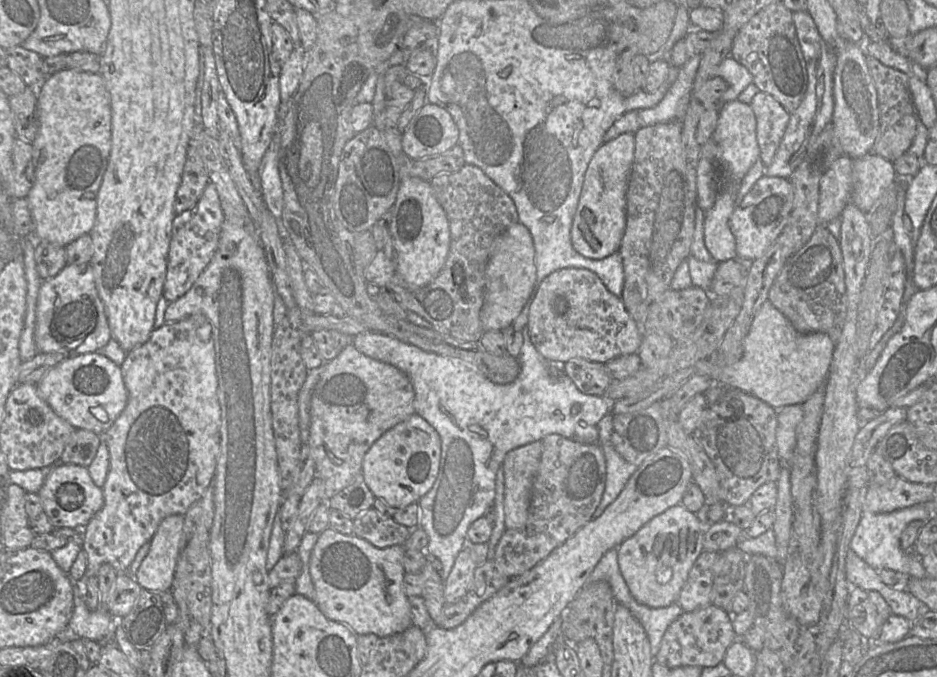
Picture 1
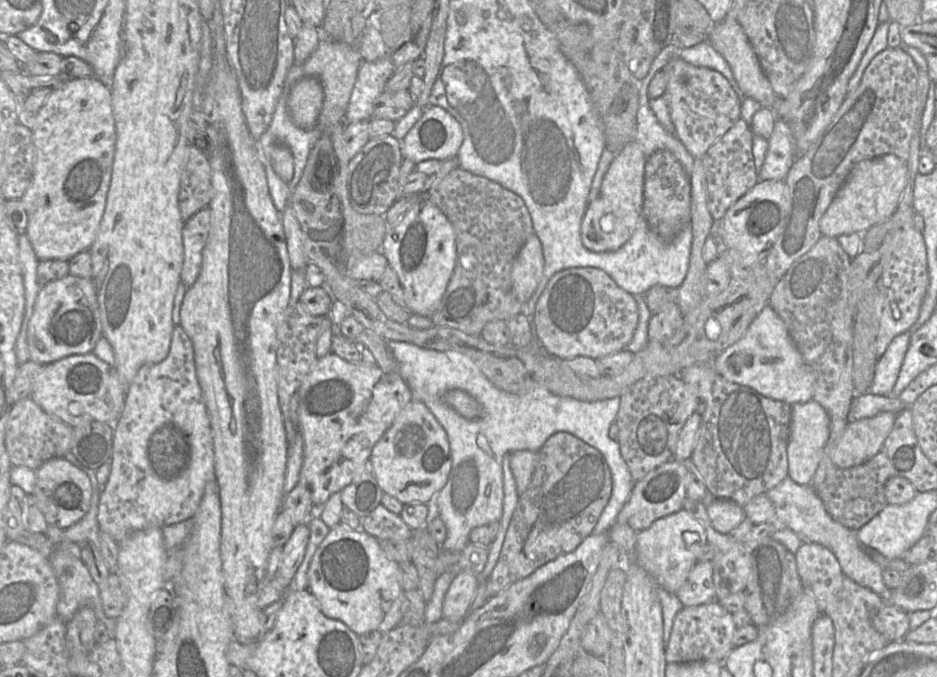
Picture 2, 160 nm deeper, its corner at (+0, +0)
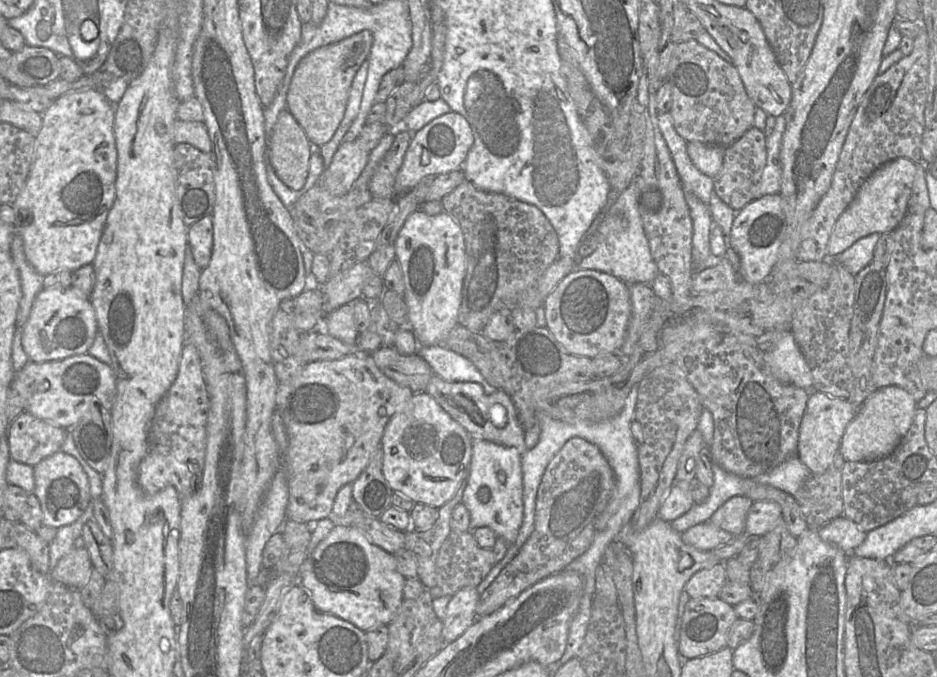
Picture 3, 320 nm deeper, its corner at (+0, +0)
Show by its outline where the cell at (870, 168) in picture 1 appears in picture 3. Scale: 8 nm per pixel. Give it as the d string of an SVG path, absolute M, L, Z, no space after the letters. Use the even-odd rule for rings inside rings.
M905 157L895 158L877 168L863 182L852 202L835 222L827 255L837 256L869 234L892 232L905 215L916 172L917 164Z

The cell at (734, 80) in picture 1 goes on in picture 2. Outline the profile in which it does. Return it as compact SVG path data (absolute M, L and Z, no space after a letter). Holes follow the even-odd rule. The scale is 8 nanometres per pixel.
M704 40L692 47L681 48L678 56L694 66L706 67L720 72L729 81L731 87L741 99L745 97L733 76L729 63L713 48L708 40Z

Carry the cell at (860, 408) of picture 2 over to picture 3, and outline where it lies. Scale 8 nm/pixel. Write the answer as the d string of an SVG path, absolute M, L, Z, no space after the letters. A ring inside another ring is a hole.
M818 391L810 392L799 428L797 455L811 474L822 474L833 463L842 436L859 408L847 399L834 398Z

